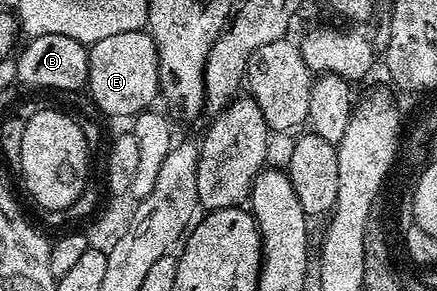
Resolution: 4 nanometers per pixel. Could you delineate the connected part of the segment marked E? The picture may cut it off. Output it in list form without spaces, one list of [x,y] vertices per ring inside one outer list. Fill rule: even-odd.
[[[148,31],[111,34],[88,45],[89,82],[87,93],[105,116],[132,118],[146,111],[159,96],[157,86],[157,47]]]

